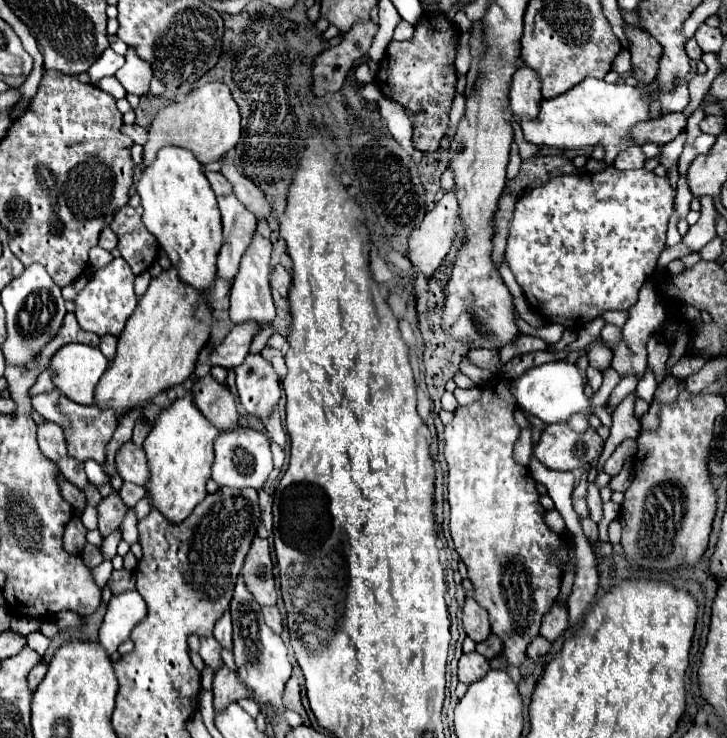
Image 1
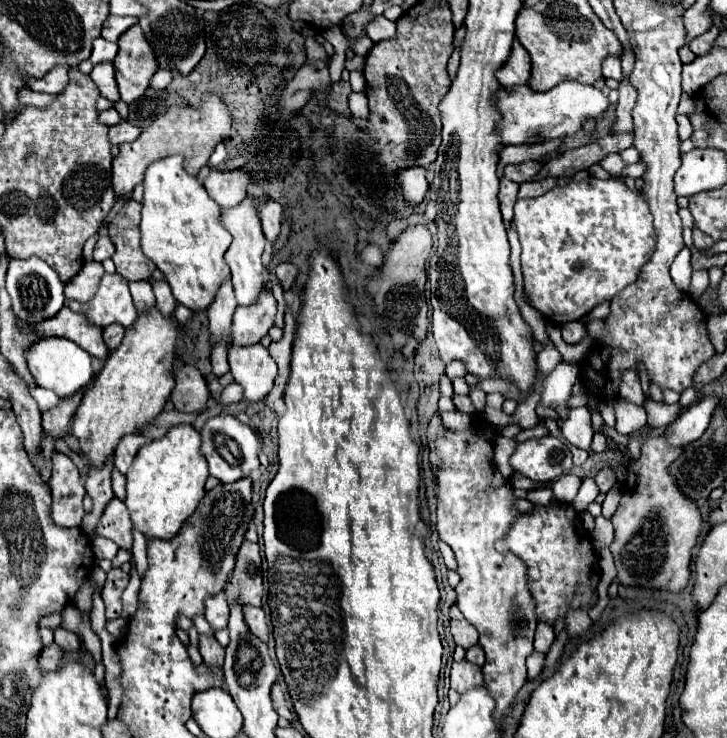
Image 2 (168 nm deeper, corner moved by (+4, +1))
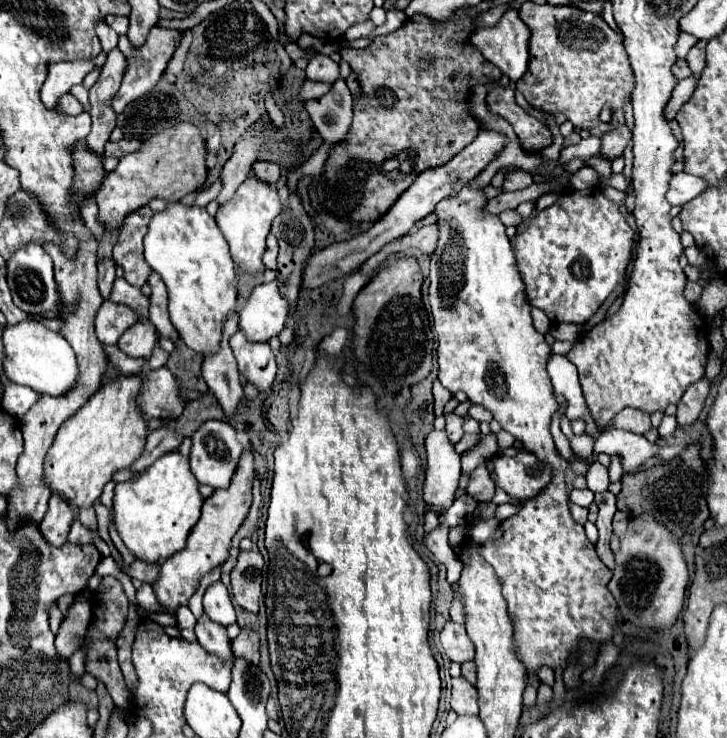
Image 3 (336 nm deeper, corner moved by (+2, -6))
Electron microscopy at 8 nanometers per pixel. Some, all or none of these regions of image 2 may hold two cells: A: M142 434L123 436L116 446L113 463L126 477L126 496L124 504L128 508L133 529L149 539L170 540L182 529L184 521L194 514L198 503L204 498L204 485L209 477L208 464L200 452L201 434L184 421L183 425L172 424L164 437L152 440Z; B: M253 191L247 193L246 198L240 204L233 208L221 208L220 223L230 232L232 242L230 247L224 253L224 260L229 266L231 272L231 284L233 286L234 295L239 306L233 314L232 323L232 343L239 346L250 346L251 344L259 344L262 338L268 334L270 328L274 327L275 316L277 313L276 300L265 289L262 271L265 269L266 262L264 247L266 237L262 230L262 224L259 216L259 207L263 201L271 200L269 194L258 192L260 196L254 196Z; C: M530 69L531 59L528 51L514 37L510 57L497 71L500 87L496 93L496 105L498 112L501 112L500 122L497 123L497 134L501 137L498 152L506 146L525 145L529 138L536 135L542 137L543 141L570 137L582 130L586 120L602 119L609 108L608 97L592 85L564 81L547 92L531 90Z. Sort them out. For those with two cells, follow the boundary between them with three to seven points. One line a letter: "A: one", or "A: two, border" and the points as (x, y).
A: two, border (148, 443), (135, 454), (125, 475)
B: two, border (264, 288), (255, 302), (239, 306)
C: two, border (500, 85), (508, 89), (521, 84), (528, 85)

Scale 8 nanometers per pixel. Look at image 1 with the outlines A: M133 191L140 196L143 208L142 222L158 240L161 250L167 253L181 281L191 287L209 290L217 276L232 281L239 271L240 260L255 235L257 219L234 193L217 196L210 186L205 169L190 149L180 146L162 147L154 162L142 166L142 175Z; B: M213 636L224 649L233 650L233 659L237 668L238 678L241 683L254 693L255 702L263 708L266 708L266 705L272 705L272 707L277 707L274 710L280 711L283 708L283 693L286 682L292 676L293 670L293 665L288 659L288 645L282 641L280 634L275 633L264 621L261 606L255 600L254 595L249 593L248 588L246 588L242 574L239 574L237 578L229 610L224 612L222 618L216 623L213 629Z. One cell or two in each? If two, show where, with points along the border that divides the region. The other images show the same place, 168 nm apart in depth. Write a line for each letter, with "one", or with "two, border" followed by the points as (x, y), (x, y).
A: two, border (217, 196), (216, 203), (222, 227), (222, 242), (216, 258), (217, 275)
B: two, border (229, 610), (232, 621), (233, 649)

